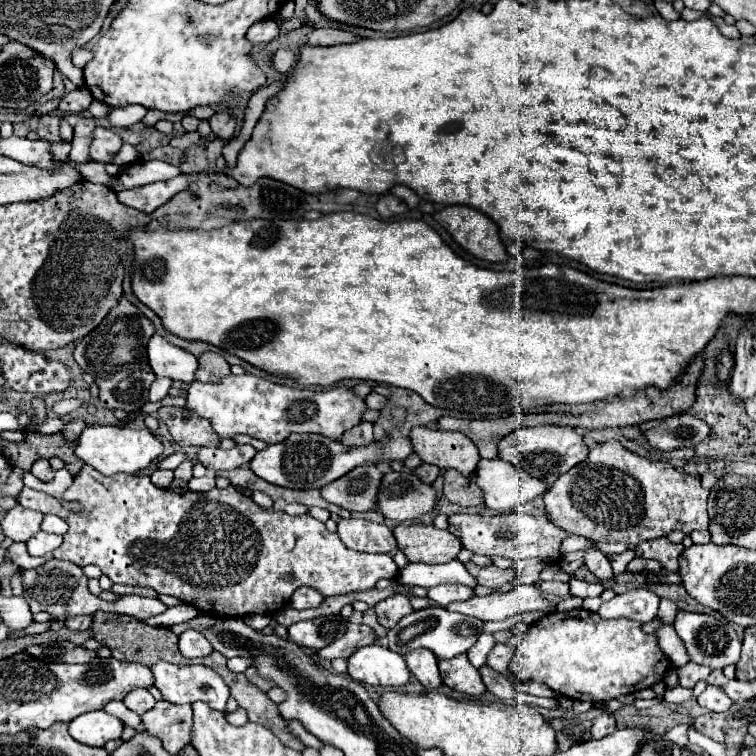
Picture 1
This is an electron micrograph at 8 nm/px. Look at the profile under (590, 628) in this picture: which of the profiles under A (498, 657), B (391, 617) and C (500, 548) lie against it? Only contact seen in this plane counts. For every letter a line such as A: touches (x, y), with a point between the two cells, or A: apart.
A: touches (510, 660)
B: apart
C: apart

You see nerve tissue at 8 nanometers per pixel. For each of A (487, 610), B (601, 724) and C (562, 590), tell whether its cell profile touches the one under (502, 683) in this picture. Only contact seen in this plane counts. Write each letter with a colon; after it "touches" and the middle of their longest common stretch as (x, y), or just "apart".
A: apart
B: apart
C: apart

